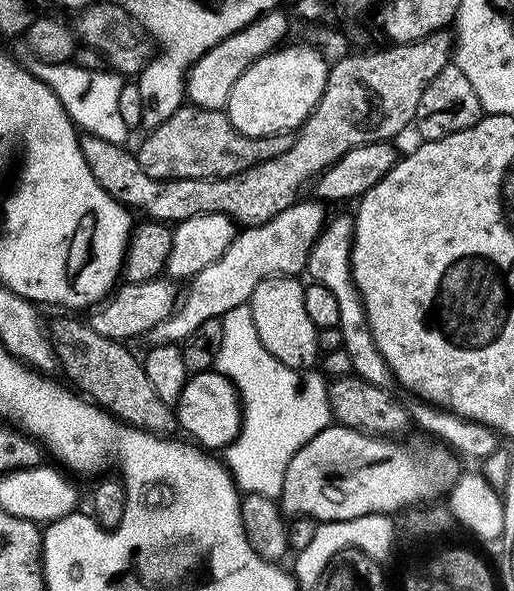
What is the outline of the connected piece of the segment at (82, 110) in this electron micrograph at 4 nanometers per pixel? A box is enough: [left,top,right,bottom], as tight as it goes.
[30,60,129,145]

